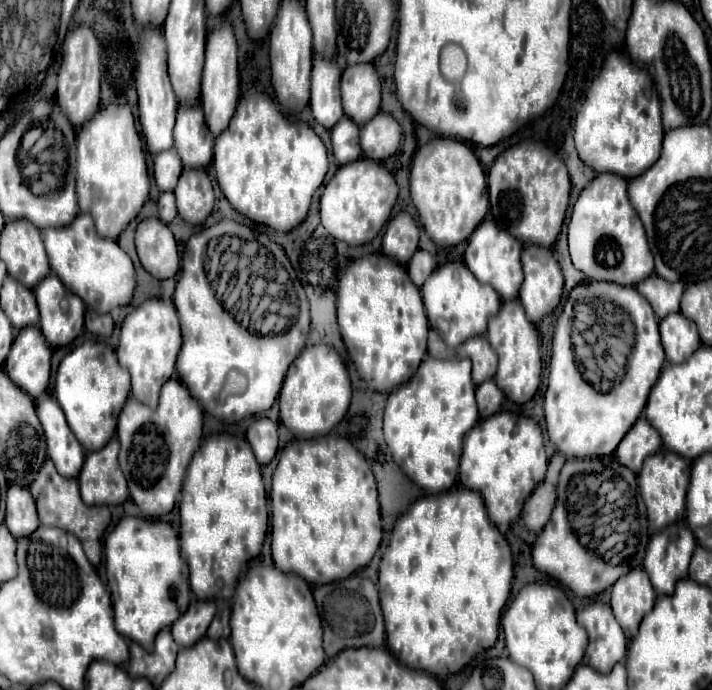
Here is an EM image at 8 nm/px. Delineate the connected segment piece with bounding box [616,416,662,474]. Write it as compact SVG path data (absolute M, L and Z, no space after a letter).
M640 416L616 448L616 460L622 466L630 468L634 474L638 474L644 460L652 456L652 452L660 450L660 444L660 434L650 426L650 422L644 416Z

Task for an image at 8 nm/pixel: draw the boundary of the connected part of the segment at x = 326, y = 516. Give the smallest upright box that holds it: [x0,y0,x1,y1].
[270,438,382,584]

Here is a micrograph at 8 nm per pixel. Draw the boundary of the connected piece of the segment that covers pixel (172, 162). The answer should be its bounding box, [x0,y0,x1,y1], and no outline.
[154,148,182,192]

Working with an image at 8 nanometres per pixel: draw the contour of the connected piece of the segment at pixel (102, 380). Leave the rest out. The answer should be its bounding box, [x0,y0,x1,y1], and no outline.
[54,342,130,452]

